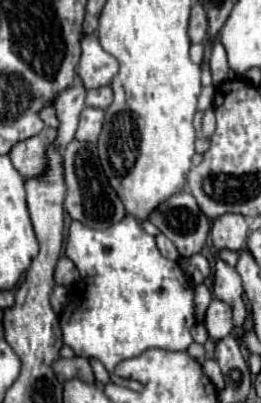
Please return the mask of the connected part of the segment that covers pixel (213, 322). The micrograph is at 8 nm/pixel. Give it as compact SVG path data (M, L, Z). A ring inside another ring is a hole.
M212 299L210 307L206 311L206 317L204 317L204 325L212 339L222 339L222 337L234 333L232 309L224 301Z

